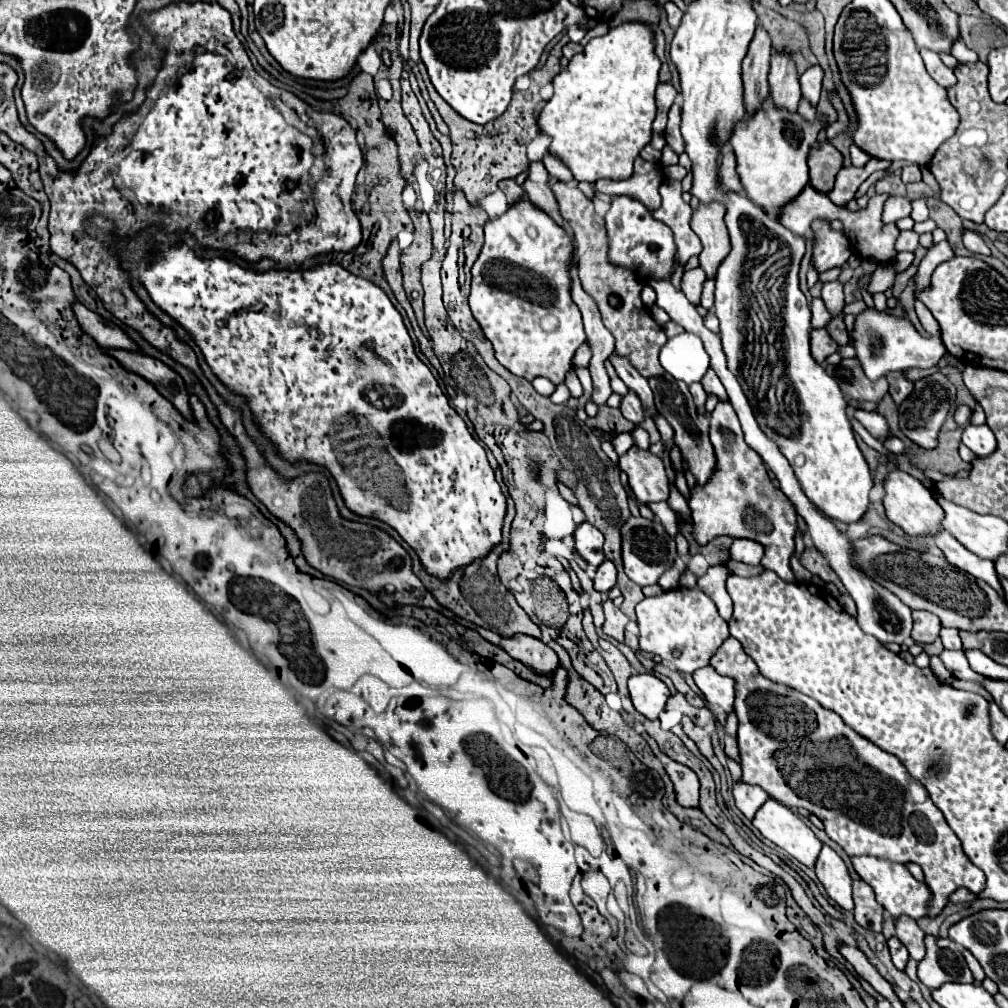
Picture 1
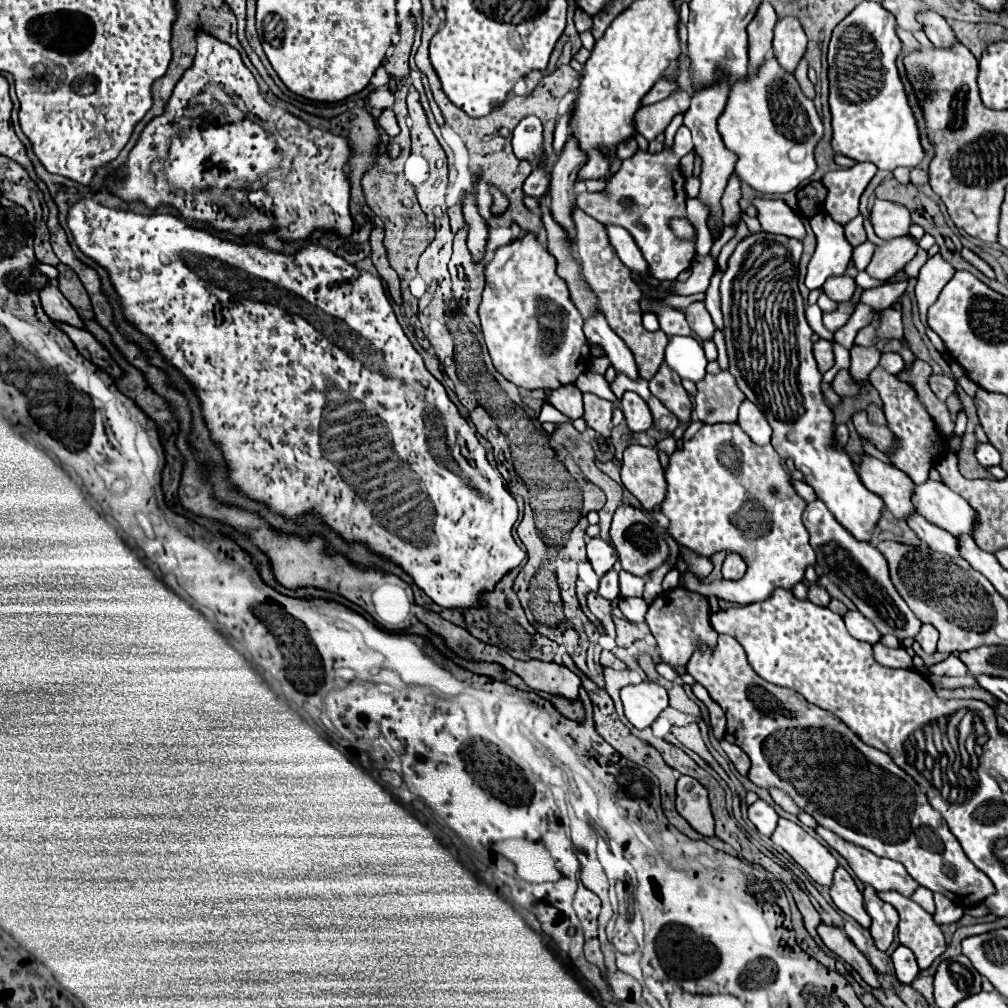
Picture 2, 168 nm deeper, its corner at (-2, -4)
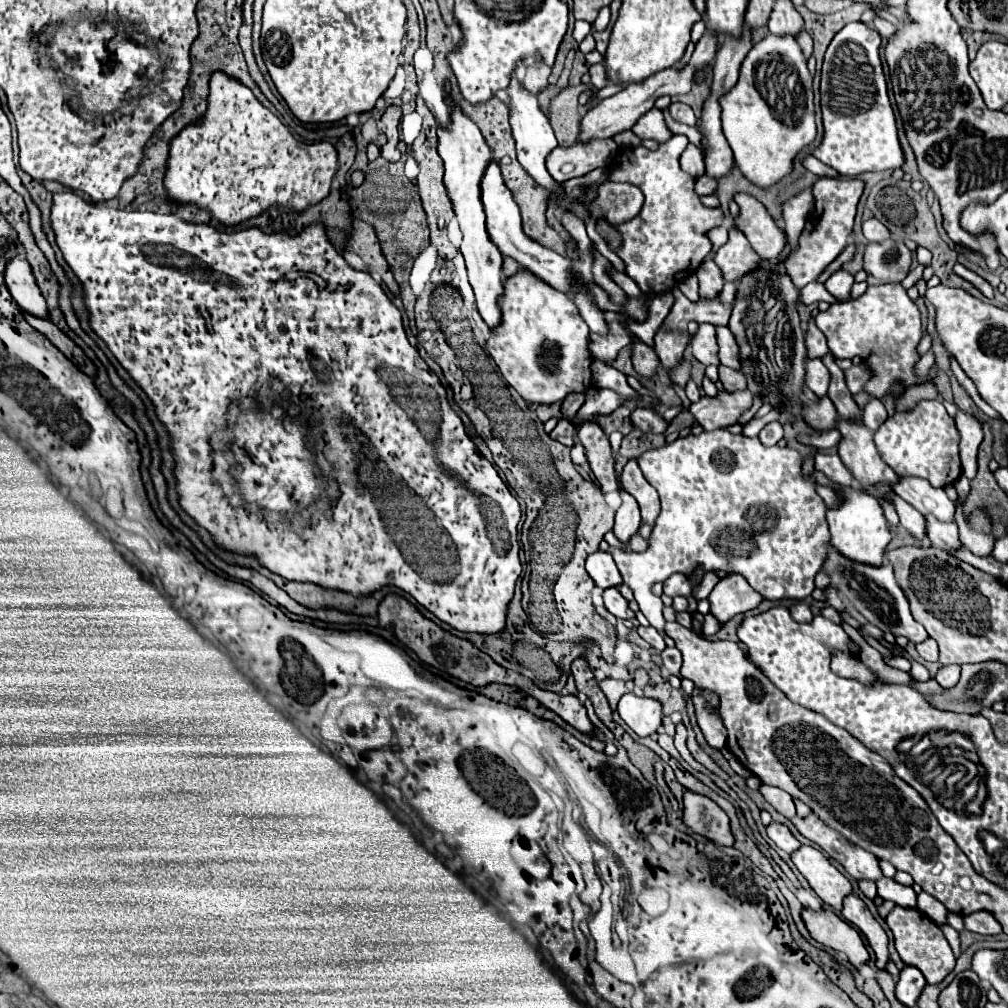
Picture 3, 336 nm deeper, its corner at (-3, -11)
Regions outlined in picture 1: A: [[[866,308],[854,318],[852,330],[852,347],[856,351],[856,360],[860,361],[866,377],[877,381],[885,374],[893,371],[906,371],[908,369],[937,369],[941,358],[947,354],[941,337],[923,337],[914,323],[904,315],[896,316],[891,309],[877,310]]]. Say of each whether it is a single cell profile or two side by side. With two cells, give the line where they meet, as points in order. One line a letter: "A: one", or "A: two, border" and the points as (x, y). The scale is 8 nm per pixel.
A: one

